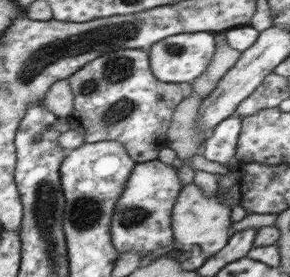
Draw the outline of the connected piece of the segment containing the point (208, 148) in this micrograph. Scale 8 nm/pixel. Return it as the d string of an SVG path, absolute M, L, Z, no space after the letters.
M234 114L220 121L202 145L203 156L210 161L229 165L233 162L240 132L240 116Z

